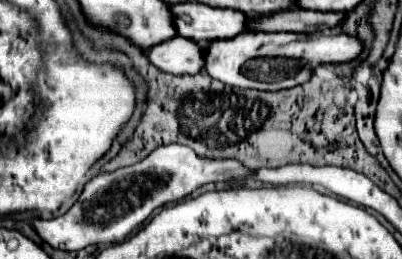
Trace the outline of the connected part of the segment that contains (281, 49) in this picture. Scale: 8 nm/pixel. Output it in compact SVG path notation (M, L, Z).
M239 33L225 41L209 41L205 45L203 73L209 77L245 89L279 91L305 83L311 77L311 69L319 63L341 63L357 59L363 45L351 35L325 35L319 39L307 39L299 33Z

